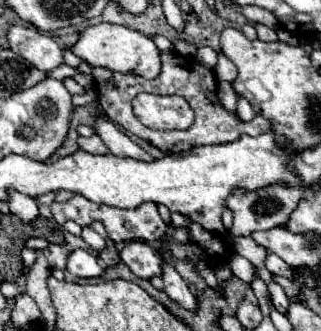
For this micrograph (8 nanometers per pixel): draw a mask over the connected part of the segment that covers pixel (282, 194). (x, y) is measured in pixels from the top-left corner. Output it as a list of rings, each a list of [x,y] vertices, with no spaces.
[[[266,186],[266,188],[260,188],[260,190],[256,190],[256,192],[242,192],[242,190],[238,190],[238,192],[234,192],[234,196],[230,196],[230,198],[226,200],[226,208],[230,208],[232,214],[234,214],[234,226],[232,226],[230,234],[232,234],[234,242],[236,242],[236,248],[240,248],[240,250],[236,250],[236,252],[238,252],[240,256],[248,258],[250,262],[254,262],[254,266],[258,268],[262,280],[266,282],[266,286],[268,286],[268,290],[270,290],[272,304],[274,304],[274,308],[276,308],[280,314],[286,314],[286,308],[290,306],[290,302],[288,302],[286,294],[284,294],[282,286],[278,286],[276,282],[272,282],[272,276],[270,276],[270,272],[268,272],[266,266],[264,266],[266,250],[260,248],[260,246],[256,246],[256,244],[252,242],[250,234],[256,232],[256,230],[270,230],[270,228],[276,228],[276,226],[284,224],[284,222],[288,220],[288,216],[294,212],[294,208],[298,206],[298,202],[302,200],[302,196],[304,196],[304,188],[298,188],[298,186],[296,186],[296,188],[288,188],[288,186]]]

